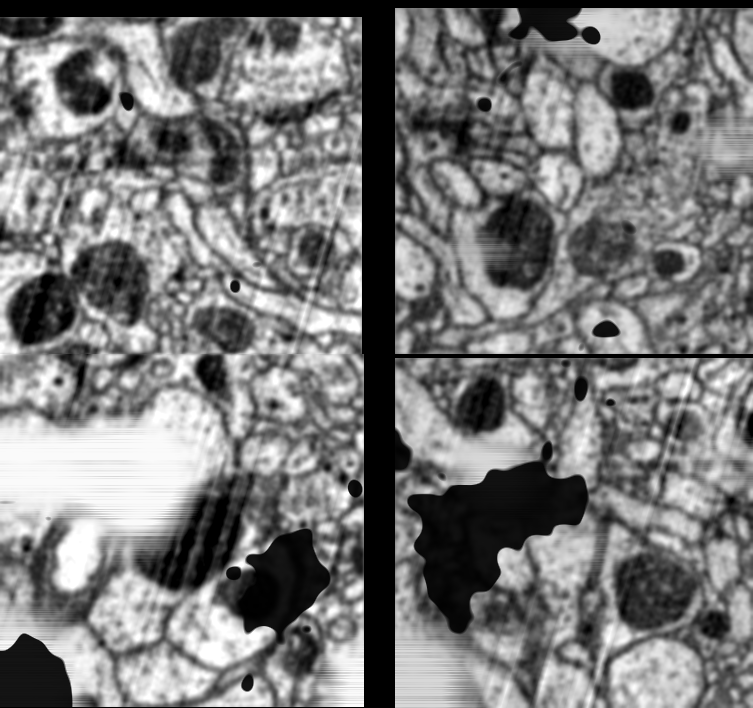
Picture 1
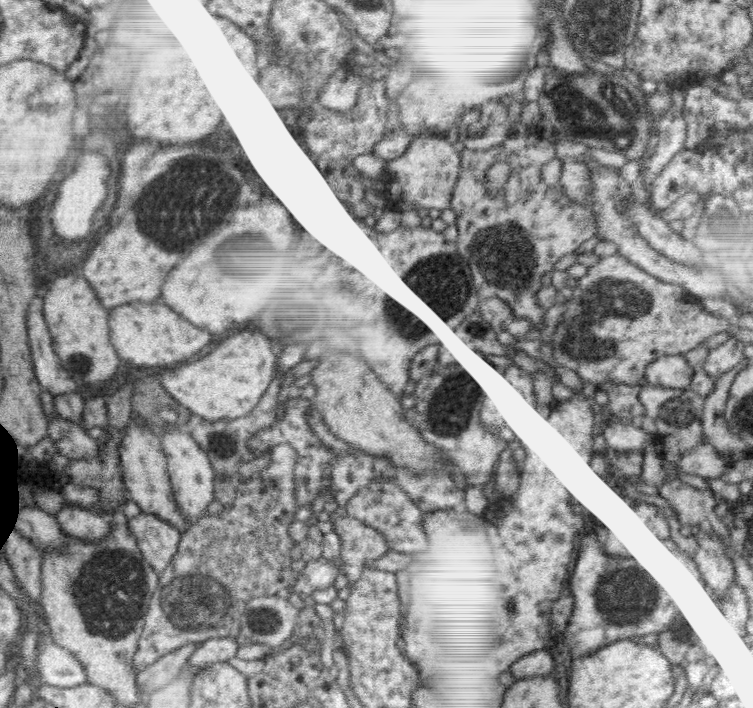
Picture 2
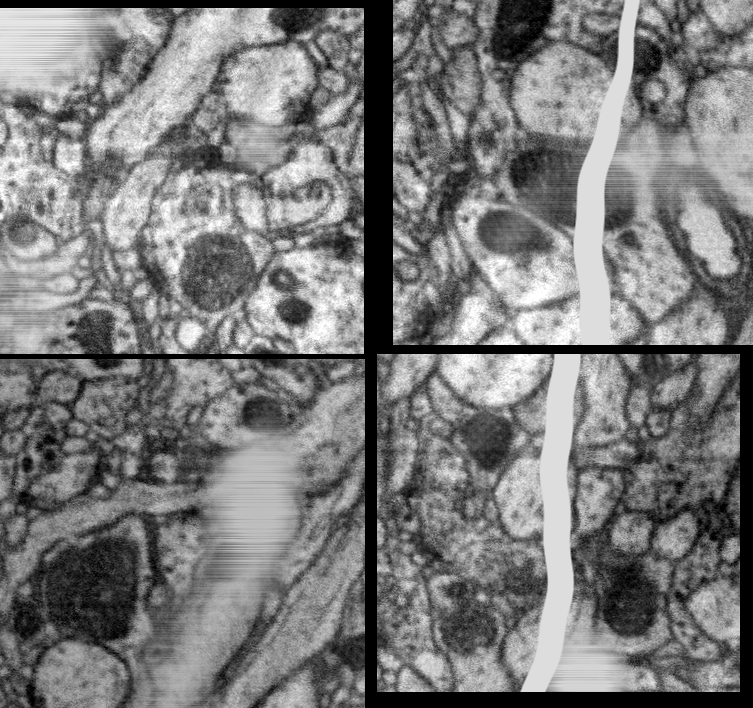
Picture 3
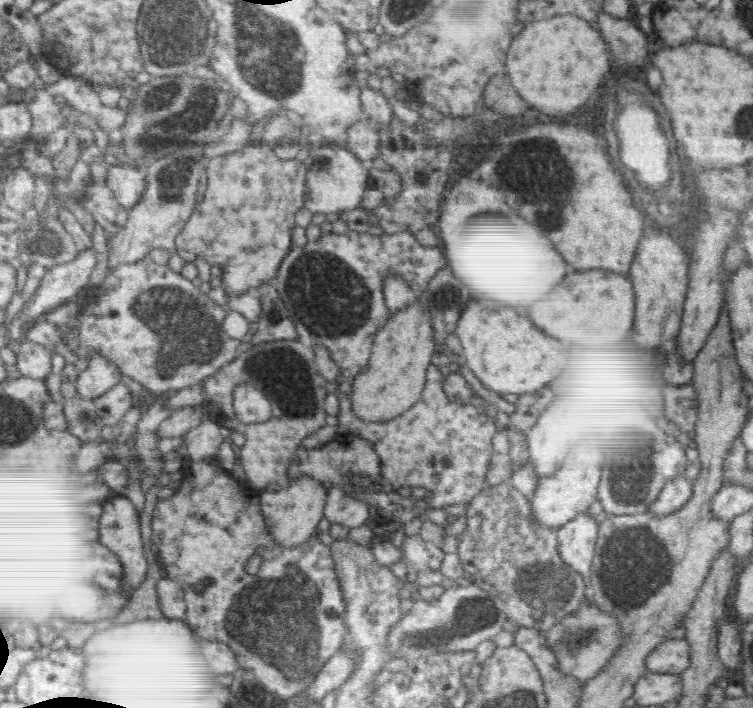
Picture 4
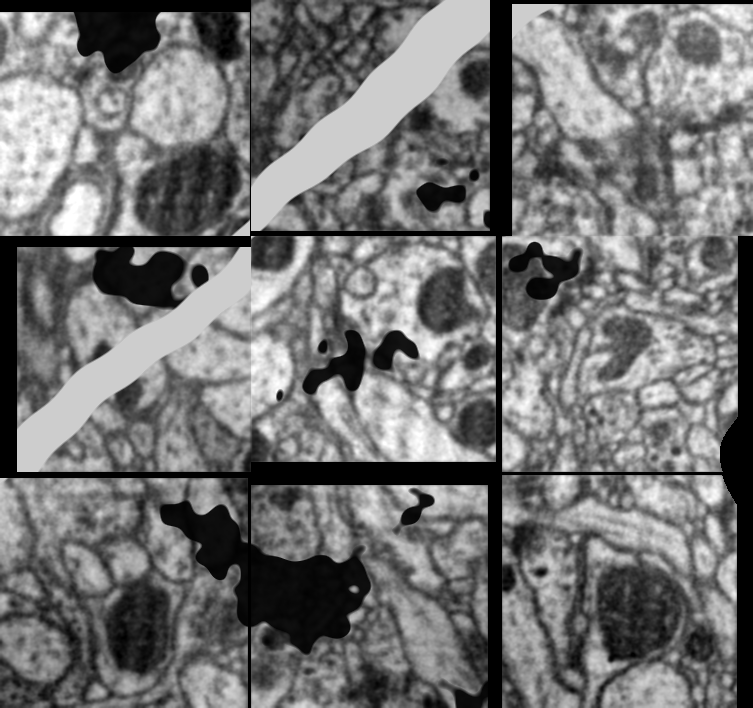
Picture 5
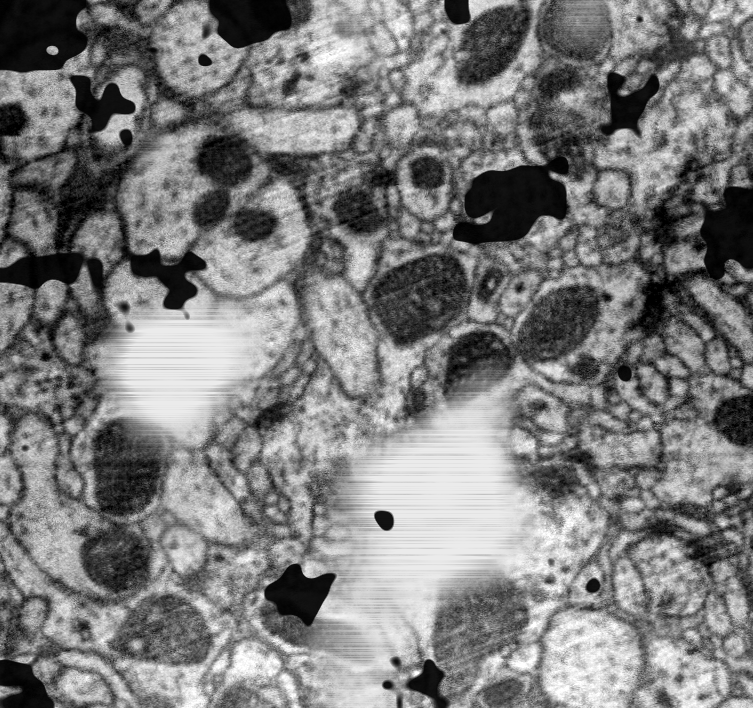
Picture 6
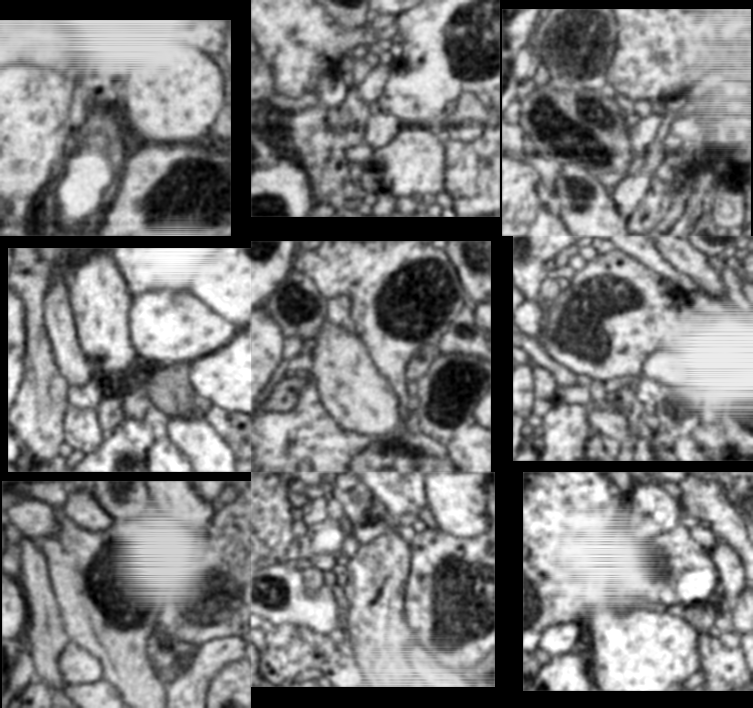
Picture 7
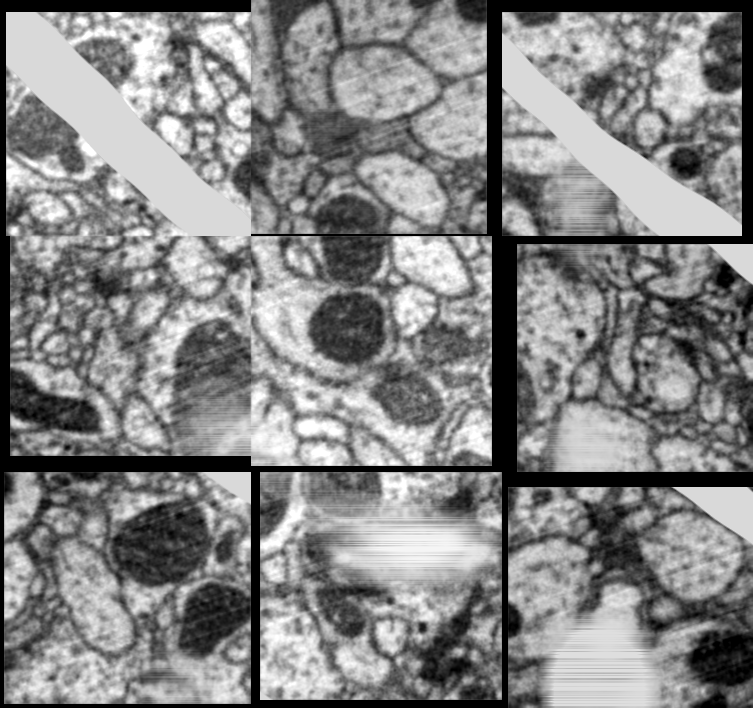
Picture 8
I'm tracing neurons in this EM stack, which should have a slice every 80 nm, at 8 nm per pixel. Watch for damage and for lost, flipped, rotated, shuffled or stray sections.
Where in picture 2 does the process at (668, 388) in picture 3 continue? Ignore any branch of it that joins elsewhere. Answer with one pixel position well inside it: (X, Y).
(54, 378)

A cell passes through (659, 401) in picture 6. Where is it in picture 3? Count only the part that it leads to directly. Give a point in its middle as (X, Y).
(56, 387)

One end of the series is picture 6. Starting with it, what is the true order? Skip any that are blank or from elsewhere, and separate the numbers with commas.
6, 8, 4, 7, 2, 1, 5, 3

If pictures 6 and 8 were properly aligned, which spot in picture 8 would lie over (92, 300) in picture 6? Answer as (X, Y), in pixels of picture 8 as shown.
(309, 82)

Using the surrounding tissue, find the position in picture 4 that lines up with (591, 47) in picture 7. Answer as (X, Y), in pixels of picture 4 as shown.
(158, 38)

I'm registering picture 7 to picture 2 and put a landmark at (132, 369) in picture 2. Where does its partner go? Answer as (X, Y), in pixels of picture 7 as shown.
(155, 368)

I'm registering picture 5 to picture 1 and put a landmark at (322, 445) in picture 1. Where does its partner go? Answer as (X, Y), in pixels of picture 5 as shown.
(306, 69)

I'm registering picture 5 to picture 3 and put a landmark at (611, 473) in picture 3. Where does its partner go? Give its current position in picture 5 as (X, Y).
(151, 511)

